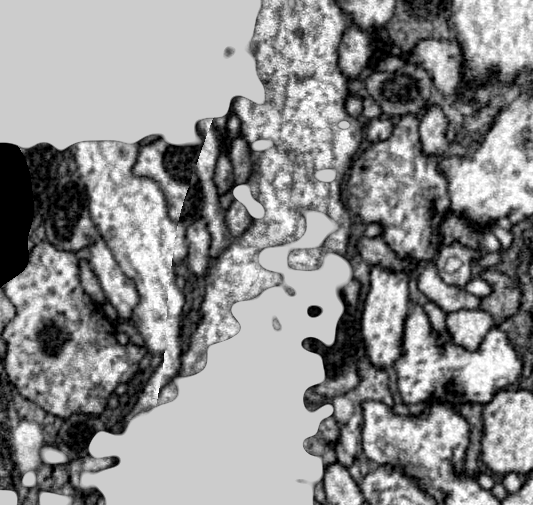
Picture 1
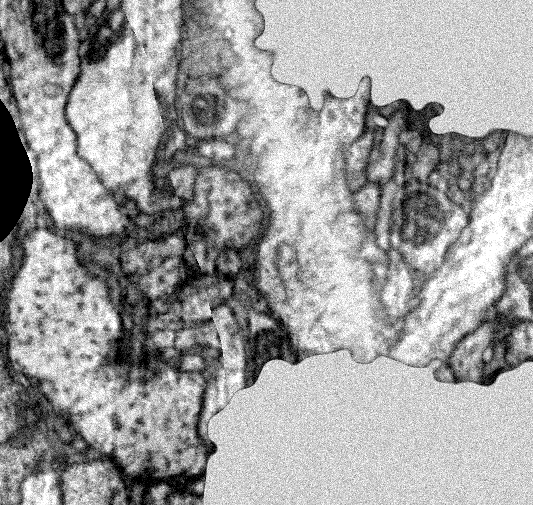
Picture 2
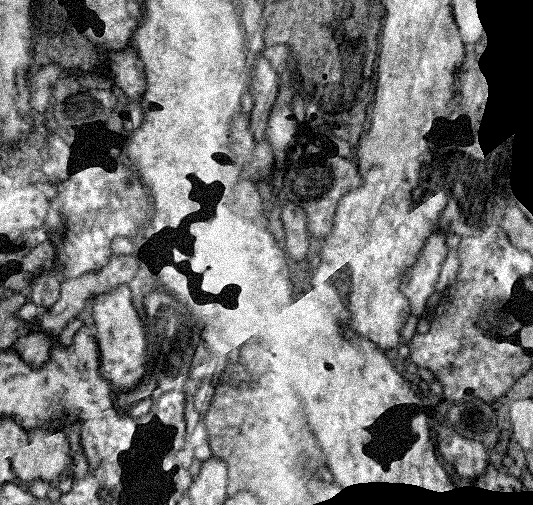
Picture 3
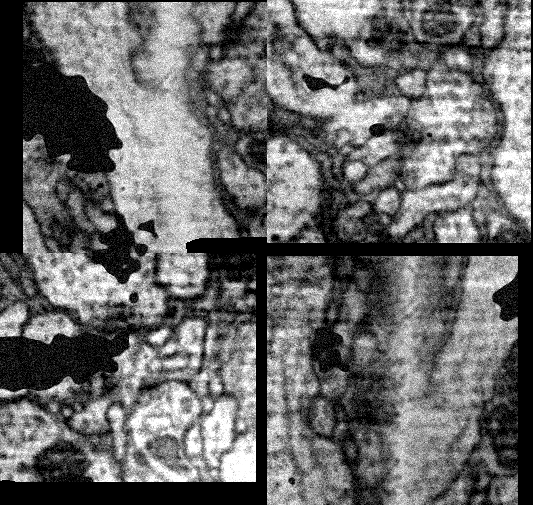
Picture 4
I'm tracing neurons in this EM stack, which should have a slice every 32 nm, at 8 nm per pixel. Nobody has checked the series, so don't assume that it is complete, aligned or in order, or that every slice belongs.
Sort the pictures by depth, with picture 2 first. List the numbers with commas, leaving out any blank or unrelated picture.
2, 4, 3, 1

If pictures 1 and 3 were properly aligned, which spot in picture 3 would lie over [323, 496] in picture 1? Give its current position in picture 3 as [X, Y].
[230, 484]

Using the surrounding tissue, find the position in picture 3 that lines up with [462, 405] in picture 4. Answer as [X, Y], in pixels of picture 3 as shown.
[391, 194]

